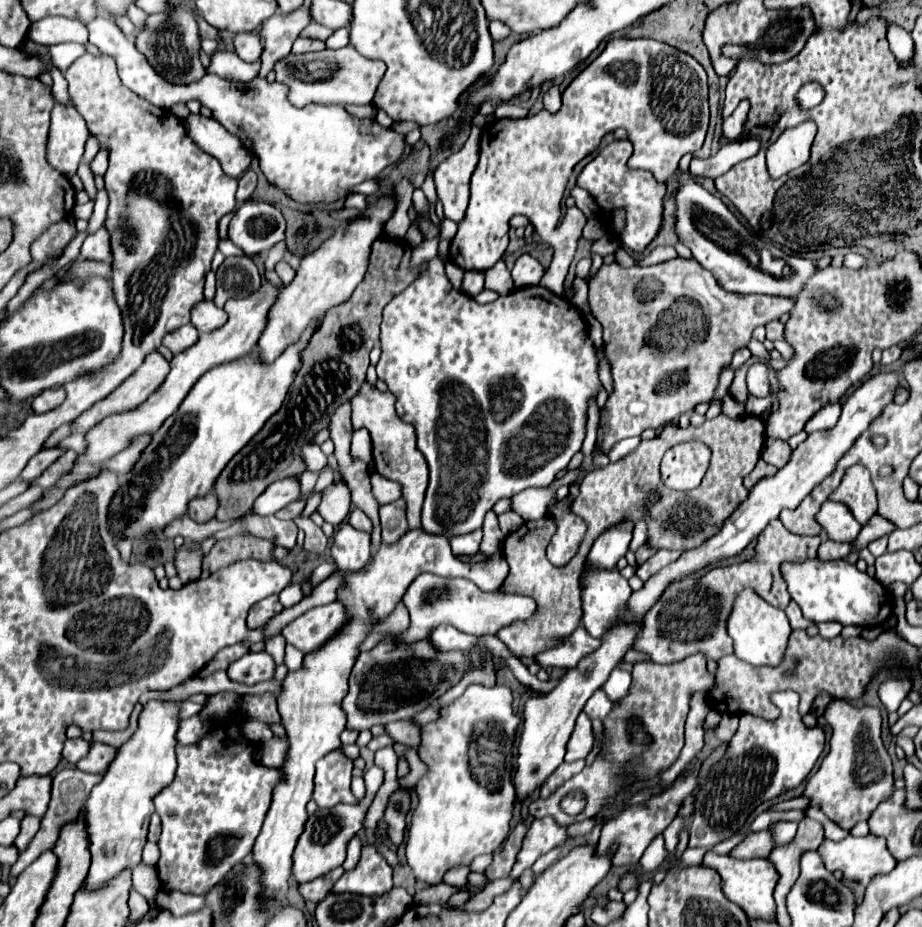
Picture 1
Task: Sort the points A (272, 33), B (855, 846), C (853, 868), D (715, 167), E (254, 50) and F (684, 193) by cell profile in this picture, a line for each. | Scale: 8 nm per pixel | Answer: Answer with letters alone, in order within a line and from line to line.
A
B C
D
E
F

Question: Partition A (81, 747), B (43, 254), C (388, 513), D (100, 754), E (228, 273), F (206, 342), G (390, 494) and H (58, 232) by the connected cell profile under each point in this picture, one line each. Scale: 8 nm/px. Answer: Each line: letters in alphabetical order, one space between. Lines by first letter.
A
B H
C
D
E
F
G

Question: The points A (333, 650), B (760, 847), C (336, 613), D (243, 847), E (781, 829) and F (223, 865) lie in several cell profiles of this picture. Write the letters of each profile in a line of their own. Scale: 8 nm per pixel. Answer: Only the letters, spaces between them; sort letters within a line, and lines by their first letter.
A
B
C
D F
E

